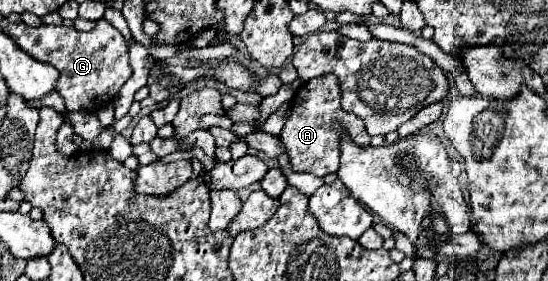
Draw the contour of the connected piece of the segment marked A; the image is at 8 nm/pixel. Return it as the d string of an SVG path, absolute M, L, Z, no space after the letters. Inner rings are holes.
M326 75L320 77L318 81L304 83L302 89L298 89L298 93L292 97L290 107L292 113L281 131L280 138L289 150L290 166L296 172L324 177L338 169L338 157L340 157L338 149L340 137L336 131L338 125L342 125L358 145L370 143L370 135L366 133L362 121L358 121L354 113L346 113L340 107L340 89L338 89L338 79L334 75ZM322 155L324 155L324 167L322 167Z

